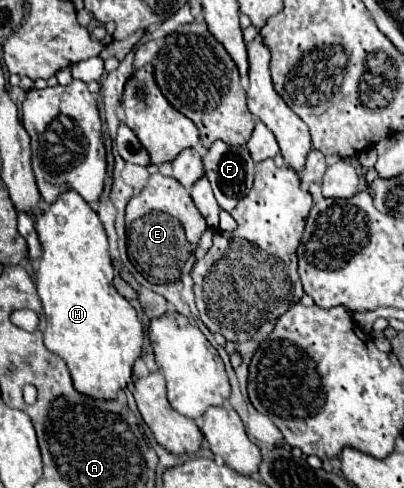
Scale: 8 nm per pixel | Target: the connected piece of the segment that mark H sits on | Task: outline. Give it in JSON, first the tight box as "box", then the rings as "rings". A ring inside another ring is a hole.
{"box":[35,189,143,399],"rings":[[[69,189],[67,193],[61,193],[43,215],[35,217],[35,229],[43,247],[35,285],[47,317],[45,347],[67,363],[73,385],[79,393],[95,399],[115,399],[117,393],[125,389],[131,381],[133,363],[141,357],[143,327],[131,303],[121,297],[113,287],[115,269],[111,263],[103,225],[97,213],[89,207],[89,203],[79,193]]]}

